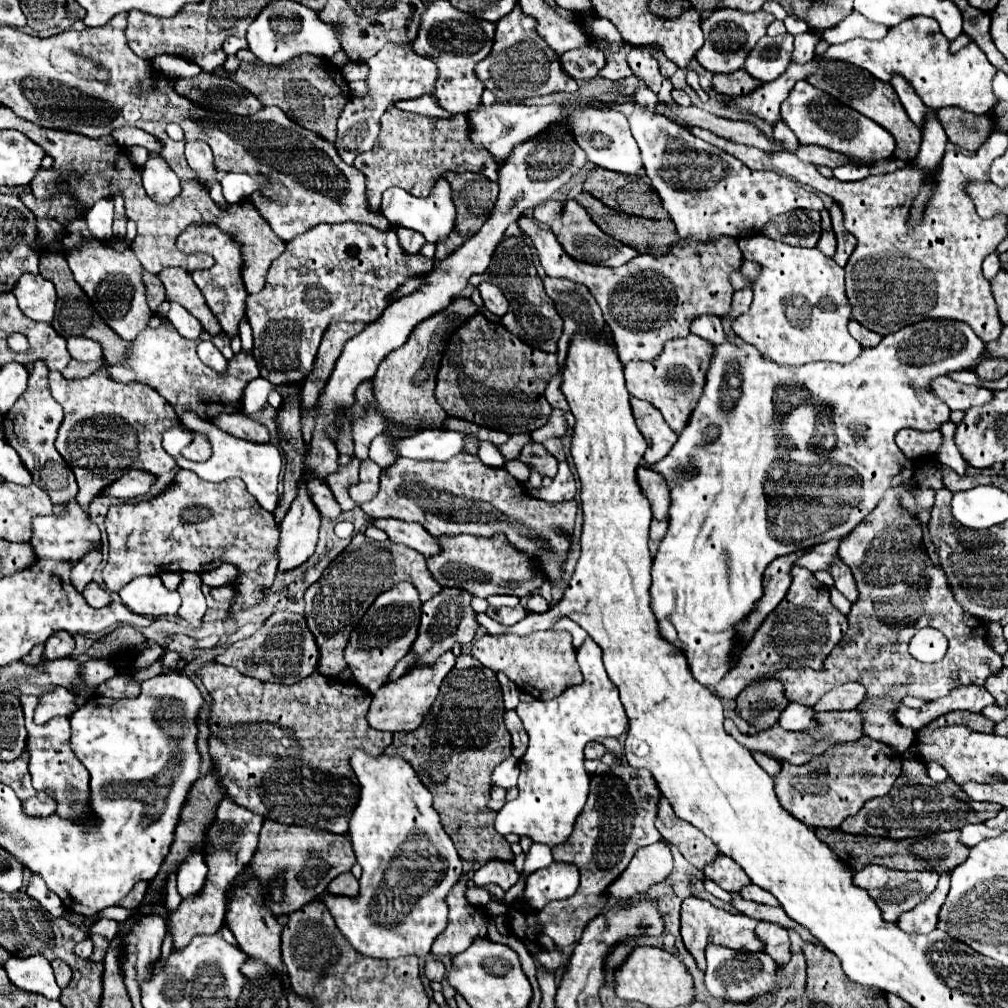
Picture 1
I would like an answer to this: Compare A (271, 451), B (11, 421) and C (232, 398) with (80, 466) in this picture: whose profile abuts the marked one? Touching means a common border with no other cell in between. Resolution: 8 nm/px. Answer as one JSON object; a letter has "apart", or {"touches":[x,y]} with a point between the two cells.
{"A":{"touches":[162,445]},"B":{"touches":[56,435]},"C":{"touches":[147,386]}}

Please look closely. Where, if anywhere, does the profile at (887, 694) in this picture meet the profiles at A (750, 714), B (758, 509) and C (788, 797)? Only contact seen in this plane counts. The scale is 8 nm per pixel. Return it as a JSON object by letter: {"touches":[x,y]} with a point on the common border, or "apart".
{"A":{"touches":[783,686]},"B":{"touches":[874,508]},"C":{"touches":[884,743]}}

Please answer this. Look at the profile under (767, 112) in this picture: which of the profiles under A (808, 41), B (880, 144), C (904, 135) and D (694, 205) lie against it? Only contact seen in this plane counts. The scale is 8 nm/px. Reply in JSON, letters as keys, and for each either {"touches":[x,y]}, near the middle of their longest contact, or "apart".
{"A":{"touches":[802,63]},"B":{"touches":[787,96]},"C":{"touches":[814,70]},"D":"apart"}

